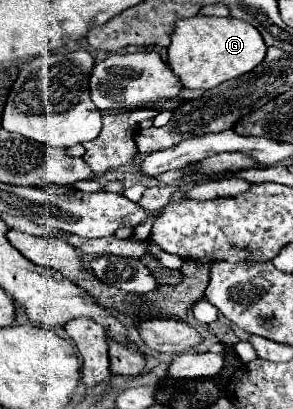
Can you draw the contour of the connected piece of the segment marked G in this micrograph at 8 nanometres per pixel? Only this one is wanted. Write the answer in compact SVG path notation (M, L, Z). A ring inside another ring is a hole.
M190 17L176 23L168 47L168 63L186 89L214 89L224 81L236 79L264 61L266 45L250 23L232 17Z

